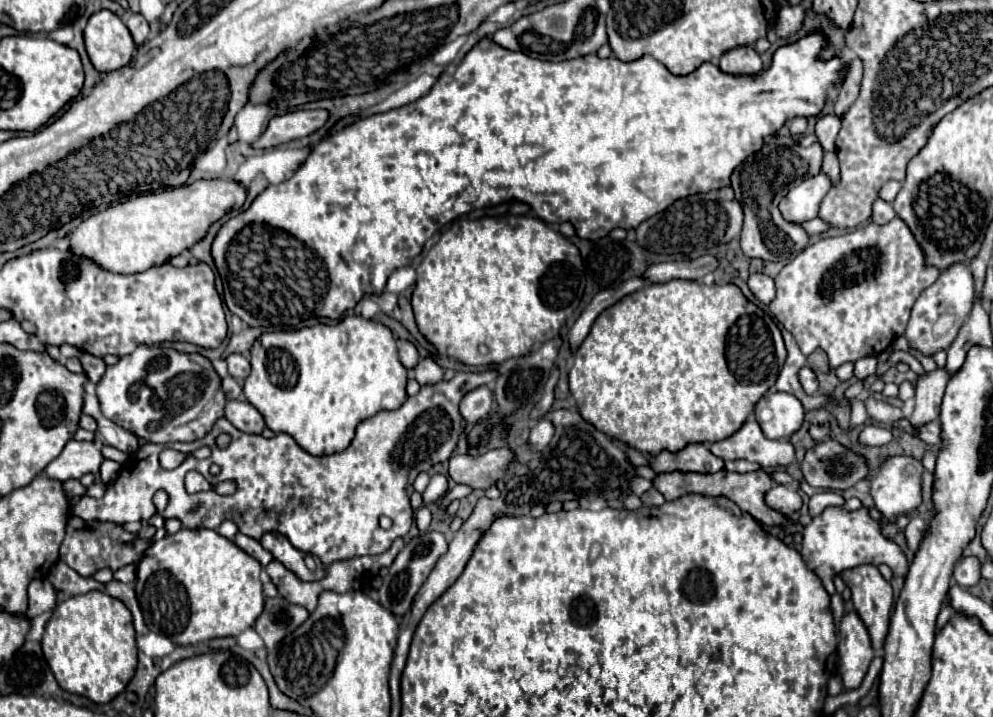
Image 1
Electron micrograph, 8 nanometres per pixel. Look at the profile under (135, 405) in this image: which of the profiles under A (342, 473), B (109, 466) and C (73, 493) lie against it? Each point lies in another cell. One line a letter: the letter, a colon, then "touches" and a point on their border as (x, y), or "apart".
A: touches (187, 441)
B: apart
C: apart

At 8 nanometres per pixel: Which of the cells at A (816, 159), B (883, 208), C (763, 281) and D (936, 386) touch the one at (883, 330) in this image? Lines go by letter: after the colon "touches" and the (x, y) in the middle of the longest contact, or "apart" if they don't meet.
A: touches (798, 252)
B: touches (883, 223)
C: touches (775, 292)
D: apart

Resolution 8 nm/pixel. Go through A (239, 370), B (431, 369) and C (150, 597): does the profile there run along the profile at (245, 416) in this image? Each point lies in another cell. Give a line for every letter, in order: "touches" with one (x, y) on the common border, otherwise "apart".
A: apart
B: apart
C: apart

